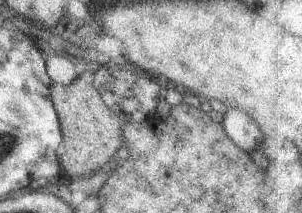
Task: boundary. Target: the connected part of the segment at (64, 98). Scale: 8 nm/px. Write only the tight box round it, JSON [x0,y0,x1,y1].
[50,77,124,179]

